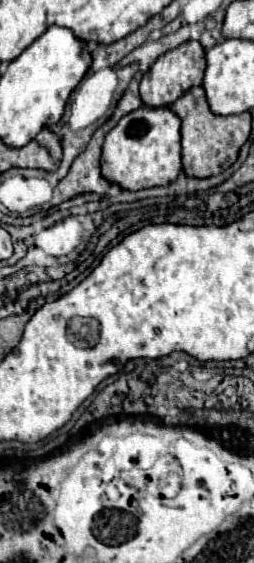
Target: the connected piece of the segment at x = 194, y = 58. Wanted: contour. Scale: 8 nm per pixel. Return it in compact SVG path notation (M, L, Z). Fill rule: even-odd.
M188 40L186 44L162 54L154 62L154 66L144 74L144 78L140 82L140 98L142 98L144 106L150 106L150 108L170 106L174 100L178 100L190 88L202 84L204 68L206 68L206 60L204 60L204 48L200 46L200 42Z

